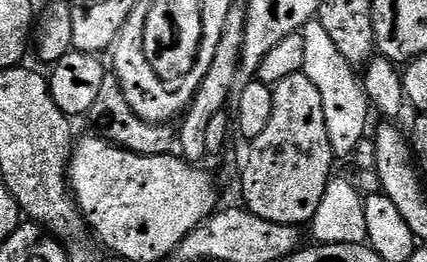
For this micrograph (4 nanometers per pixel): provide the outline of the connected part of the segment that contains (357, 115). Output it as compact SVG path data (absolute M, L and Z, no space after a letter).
M315 18L309 20L301 30L304 40L304 62L301 71L311 79L320 93L323 103L324 120L327 123L328 140L332 145L335 159L350 157L361 144L370 115L370 103L360 83L355 67L344 58L333 44L329 33Z

